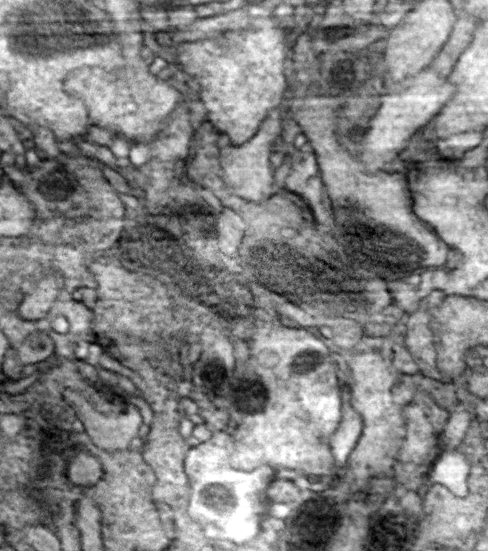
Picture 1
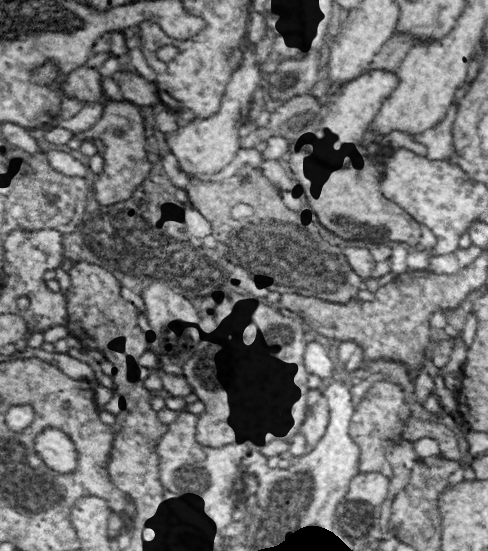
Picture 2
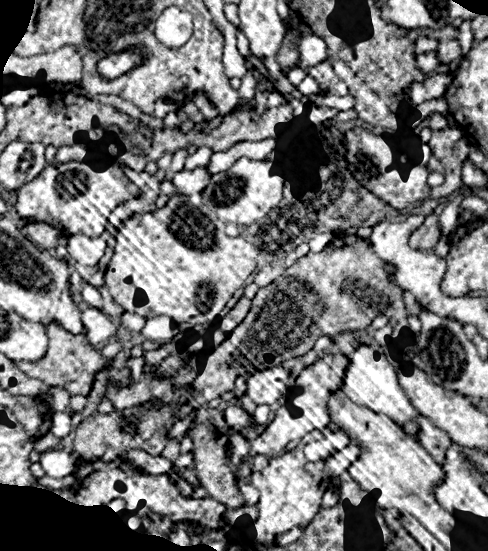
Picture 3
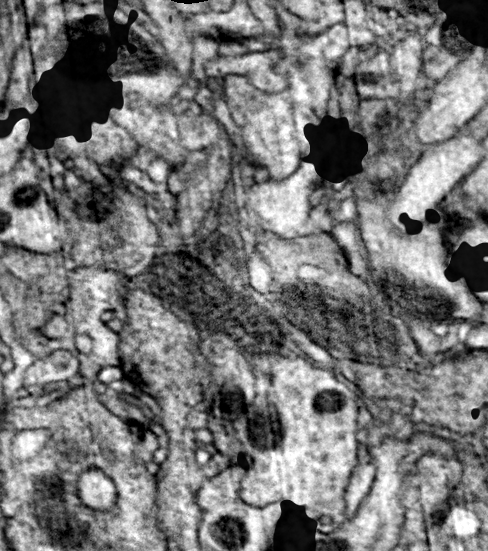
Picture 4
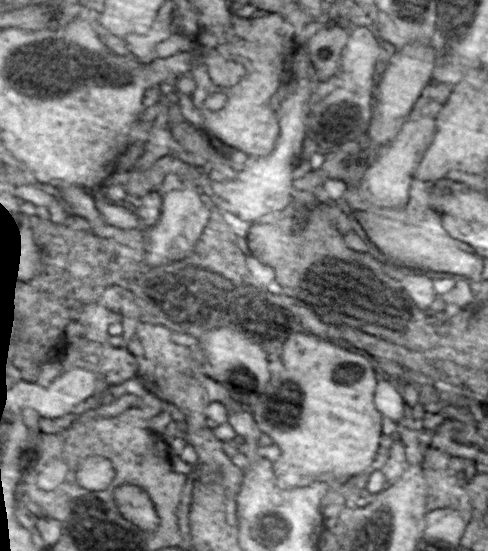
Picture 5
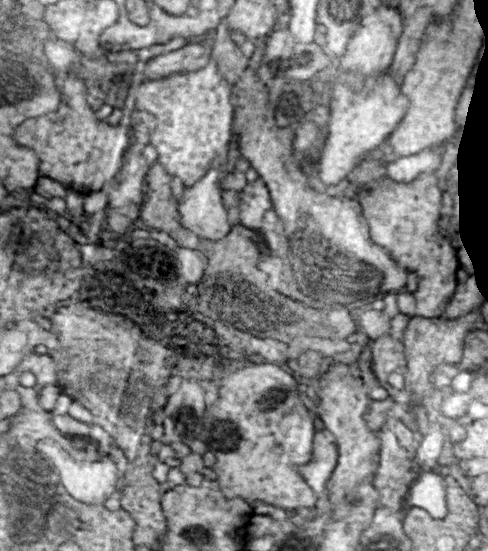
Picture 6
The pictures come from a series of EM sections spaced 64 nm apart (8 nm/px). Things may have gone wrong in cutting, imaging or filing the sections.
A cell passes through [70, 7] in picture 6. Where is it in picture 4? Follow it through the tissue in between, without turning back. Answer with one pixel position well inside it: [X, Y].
[223, 0]

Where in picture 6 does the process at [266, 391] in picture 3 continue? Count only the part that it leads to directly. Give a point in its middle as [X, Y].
[376, 324]

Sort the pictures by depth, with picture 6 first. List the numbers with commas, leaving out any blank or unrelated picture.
6, 1, 4, 2, 5, 3

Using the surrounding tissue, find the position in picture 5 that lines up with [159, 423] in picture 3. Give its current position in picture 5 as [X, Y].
[481, 382]

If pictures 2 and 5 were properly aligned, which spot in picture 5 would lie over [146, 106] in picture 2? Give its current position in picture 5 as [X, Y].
[199, 155]

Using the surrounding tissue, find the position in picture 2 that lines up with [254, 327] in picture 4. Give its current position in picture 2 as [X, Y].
[194, 271]

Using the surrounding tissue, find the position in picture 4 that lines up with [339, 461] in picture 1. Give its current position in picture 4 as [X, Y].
[351, 505]

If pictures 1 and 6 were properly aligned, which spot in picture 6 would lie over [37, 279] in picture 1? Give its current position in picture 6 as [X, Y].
[0, 335]

